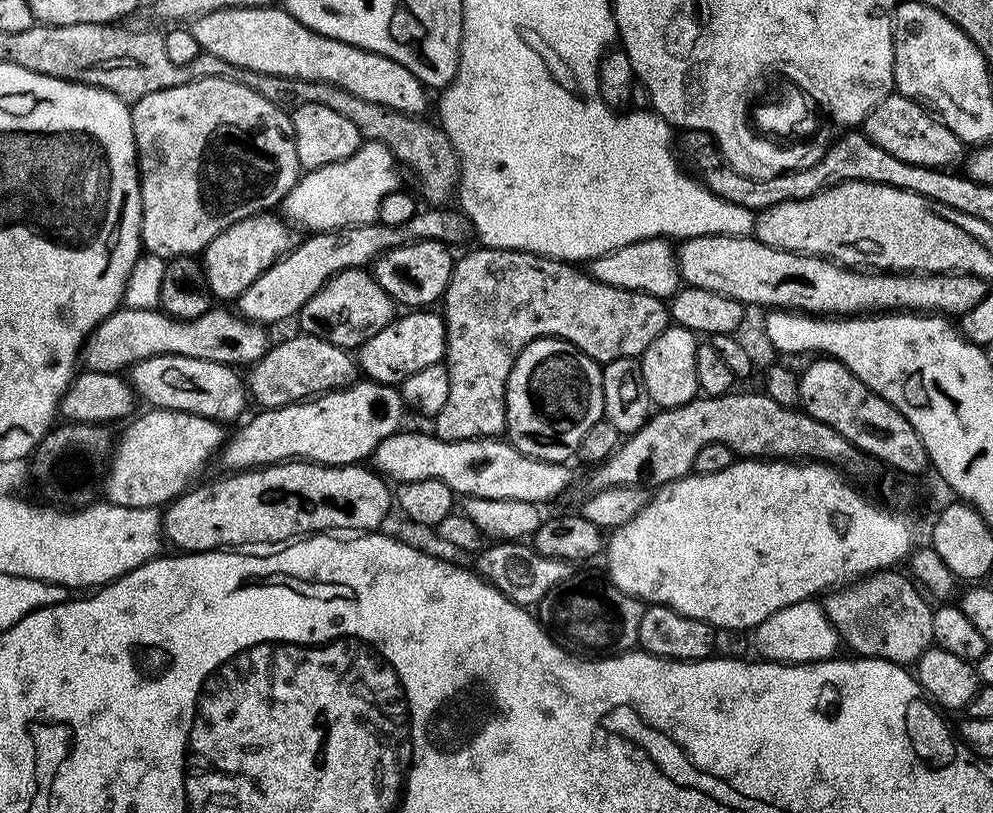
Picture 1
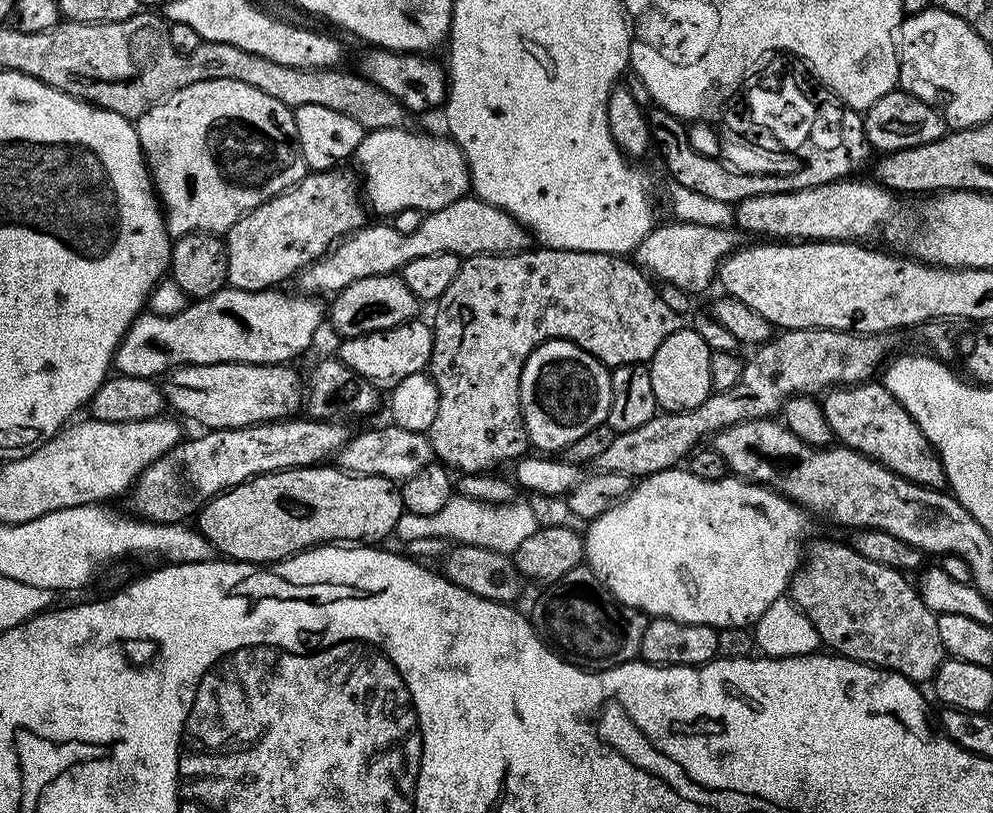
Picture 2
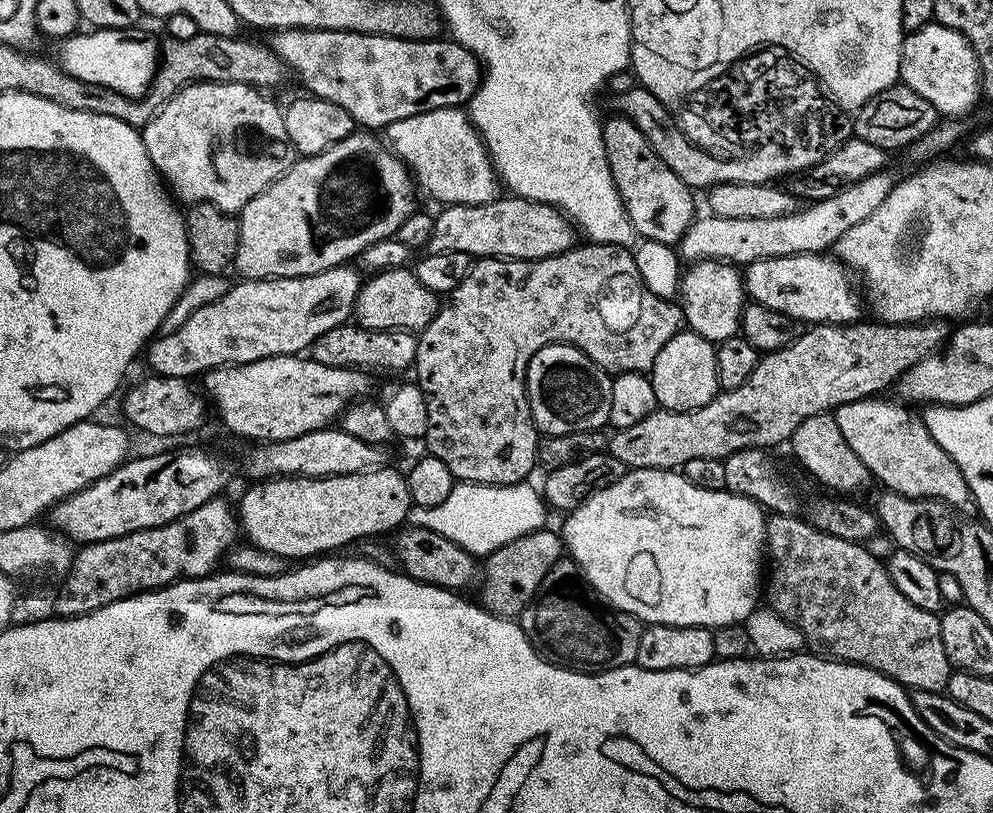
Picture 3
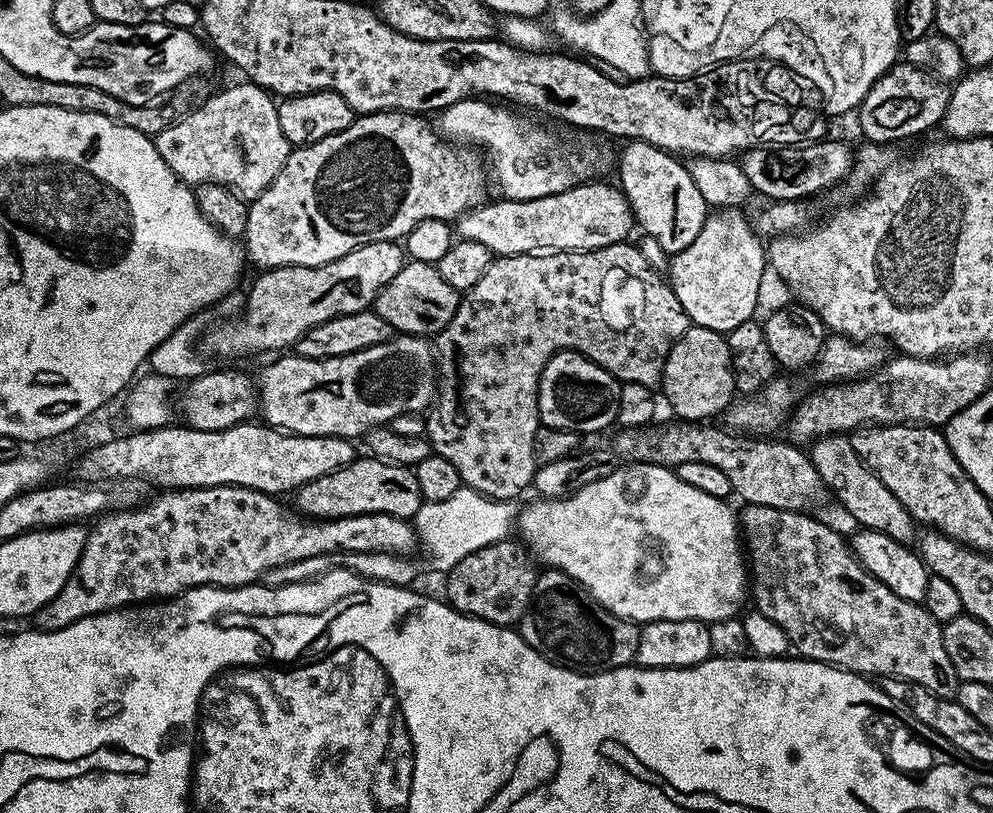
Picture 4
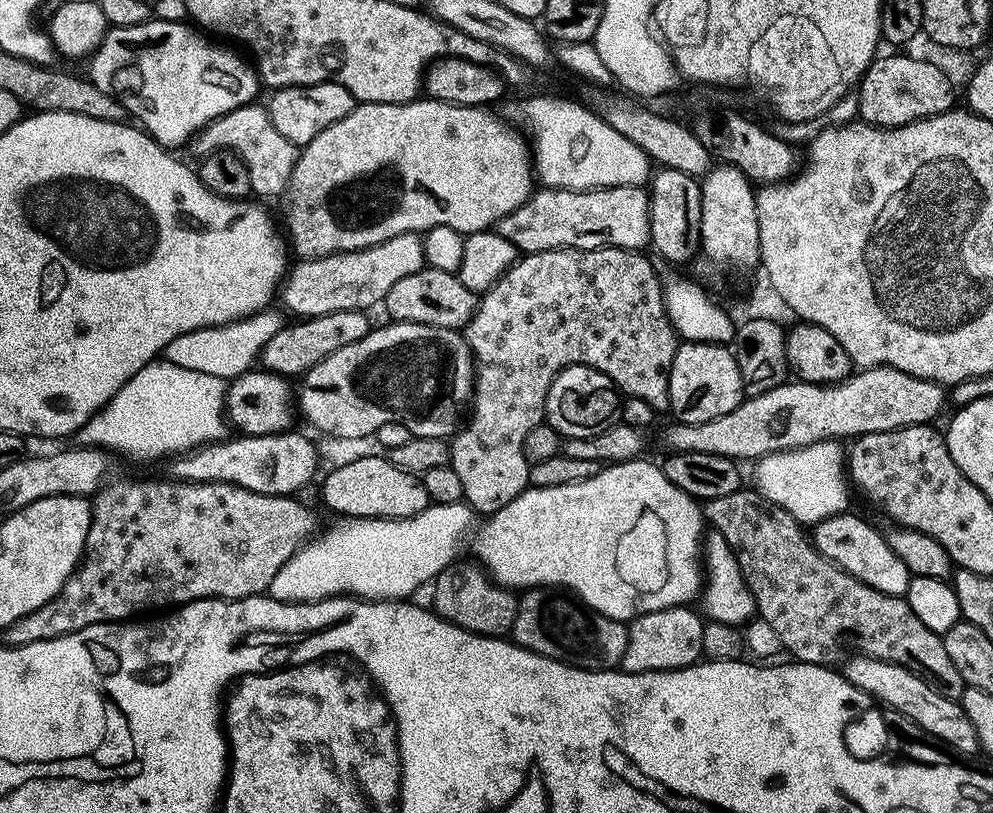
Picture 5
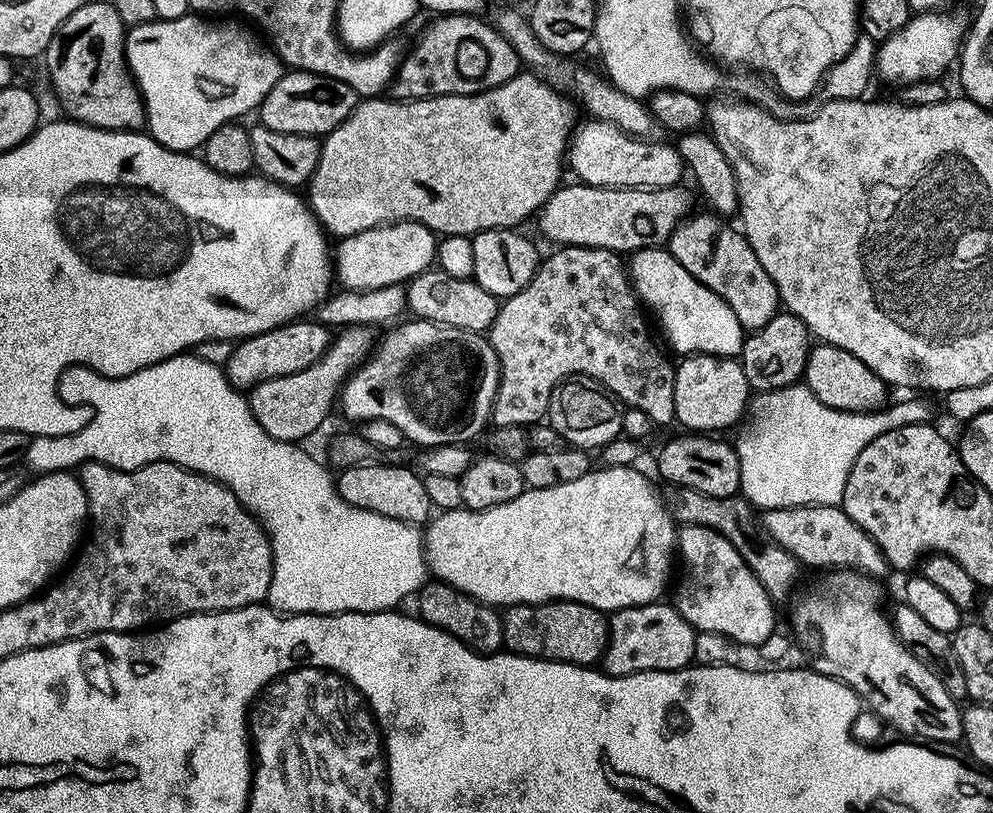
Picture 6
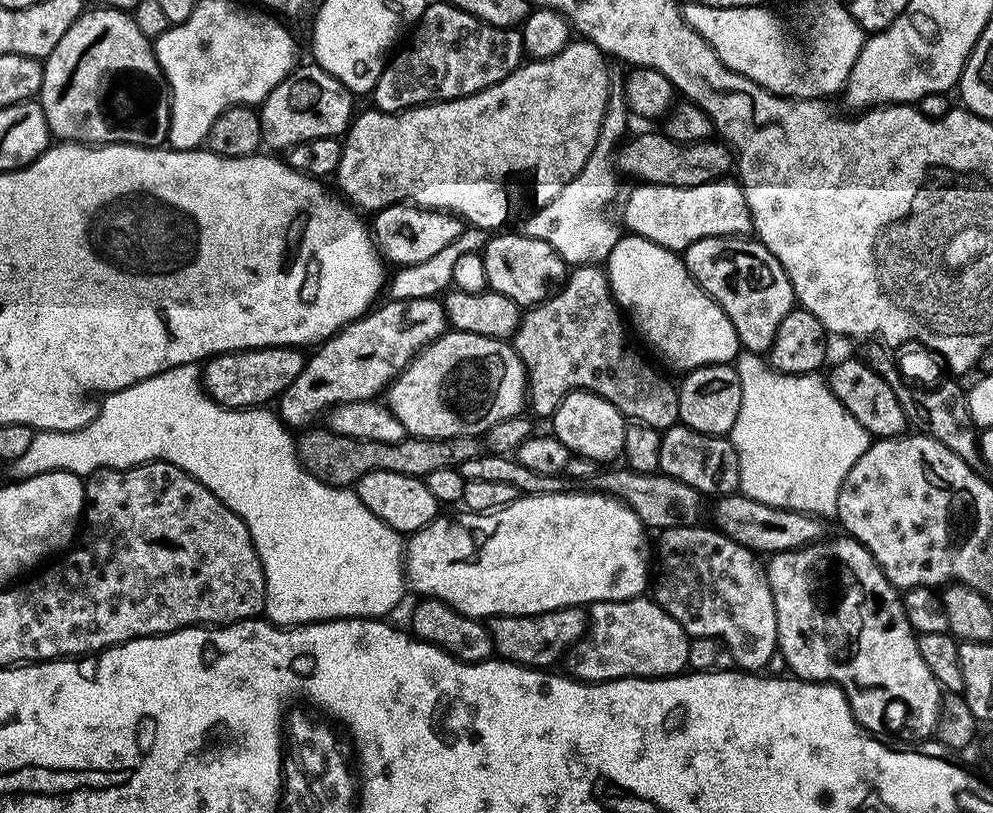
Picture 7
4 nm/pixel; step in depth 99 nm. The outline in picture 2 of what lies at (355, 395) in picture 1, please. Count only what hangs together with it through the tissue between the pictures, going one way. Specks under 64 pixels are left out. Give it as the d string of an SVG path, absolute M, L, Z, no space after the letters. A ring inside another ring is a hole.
M289 418L271 420L269 424L251 424L245 428L214 428L205 431L204 436L193 440L181 439L169 452L162 454L136 480L130 489L132 496L131 511L141 520L150 520L153 524L178 524L187 521L187 516L195 517L208 501L219 496L221 492L238 486L256 476L267 472L278 472L286 468L307 468L319 465L324 460L339 452L350 435L349 429L340 422L331 420L314 420L311 418Z

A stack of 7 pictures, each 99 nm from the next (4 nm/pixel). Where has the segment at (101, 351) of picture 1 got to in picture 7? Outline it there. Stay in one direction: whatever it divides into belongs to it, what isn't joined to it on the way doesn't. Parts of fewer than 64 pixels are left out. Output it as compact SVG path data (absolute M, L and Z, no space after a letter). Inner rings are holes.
M411 202L391 204L381 208L370 220L370 231L374 237L374 243L381 257L389 265L394 264L393 266L426 261L444 247L450 246L454 238L464 233L465 227L464 221L459 216L454 216L450 212L438 212L434 208L420 208Z

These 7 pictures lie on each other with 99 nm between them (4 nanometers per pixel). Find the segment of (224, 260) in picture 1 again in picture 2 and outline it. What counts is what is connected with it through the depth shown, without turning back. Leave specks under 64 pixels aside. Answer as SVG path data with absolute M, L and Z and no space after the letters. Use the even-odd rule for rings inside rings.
M312 170L297 182L293 188L285 187L269 198L264 204L246 213L226 233L226 249L228 255L227 283L238 290L247 292L263 292L275 289L287 276L295 277L300 269L312 264L328 253L333 244L364 227L366 208L356 201L358 188L348 181L344 172L337 170Z

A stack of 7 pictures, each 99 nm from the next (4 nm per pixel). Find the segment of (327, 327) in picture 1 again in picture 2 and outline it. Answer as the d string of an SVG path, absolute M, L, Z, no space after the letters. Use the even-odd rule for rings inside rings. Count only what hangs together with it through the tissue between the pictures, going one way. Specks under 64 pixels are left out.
M403 275L375 276L374 278L358 278L358 282L350 282L341 292L335 293L336 300L330 304L330 324L337 332L337 337L347 338L360 336L363 332L374 330L390 330L407 320L417 319L418 301L416 295L406 286Z

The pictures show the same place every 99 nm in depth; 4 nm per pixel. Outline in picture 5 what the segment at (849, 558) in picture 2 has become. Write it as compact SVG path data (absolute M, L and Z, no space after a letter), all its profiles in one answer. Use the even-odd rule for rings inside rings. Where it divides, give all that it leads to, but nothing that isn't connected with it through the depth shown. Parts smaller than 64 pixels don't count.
M741 490L726 498L707 501L702 511L705 521L718 534L722 534L722 538L726 538L742 570L742 578L750 594L754 594L759 619L770 622L770 627L778 633L781 649L785 653L789 652L793 661L832 666L843 652L857 652L910 670L915 676L921 676L931 688L938 690L942 698L957 702L962 698L966 685L962 674L958 674L958 669L954 667L954 662L950 662L950 654L946 654L943 635L926 630L918 614L910 610L907 599L882 594L858 582L858 578L846 574L846 570L830 562L830 558L822 555L812 543L805 525L787 510L769 504L755 490Z

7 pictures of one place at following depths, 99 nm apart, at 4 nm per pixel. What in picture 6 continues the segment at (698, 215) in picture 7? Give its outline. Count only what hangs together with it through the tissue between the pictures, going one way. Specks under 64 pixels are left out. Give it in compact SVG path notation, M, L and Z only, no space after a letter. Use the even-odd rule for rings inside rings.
M572 182L572 185L561 186L552 193L552 197L545 202L544 207L538 213L540 220L540 232L548 240L553 240L556 246L575 246L577 248L605 248L617 254L631 254L640 251L641 248L654 248L663 245L672 237L672 231L679 226L680 221L685 219L693 211L692 200L684 186L674 188L595 188L589 184Z

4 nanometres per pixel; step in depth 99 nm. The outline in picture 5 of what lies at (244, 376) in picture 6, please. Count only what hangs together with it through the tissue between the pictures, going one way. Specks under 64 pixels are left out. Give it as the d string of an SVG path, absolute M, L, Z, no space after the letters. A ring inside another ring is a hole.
M355 308L327 312L321 316L293 319L285 323L270 342L266 342L262 353L263 367L285 378L303 377L305 372L318 366L318 362L330 358L334 350L342 350L342 346L350 346L350 342L358 342L358 338L366 338L366 334L374 327L373 321L368 321L368 315L367 311Z

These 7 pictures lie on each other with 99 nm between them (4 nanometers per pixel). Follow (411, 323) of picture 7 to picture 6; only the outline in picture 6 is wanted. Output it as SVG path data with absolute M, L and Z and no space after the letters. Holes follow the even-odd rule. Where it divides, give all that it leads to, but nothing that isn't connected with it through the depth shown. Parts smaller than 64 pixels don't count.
M368 326L345 327L335 333L332 345L326 350L326 354L314 366L302 370L298 374L290 374L286 378L274 378L256 385L250 392L250 407L254 418L262 426L266 434L270 434L276 440L289 442L304 442L311 432L316 432L324 424L324 419L332 412L332 403L337 403L342 389L347 384L349 377L368 359L374 348L372 340L373 329Z

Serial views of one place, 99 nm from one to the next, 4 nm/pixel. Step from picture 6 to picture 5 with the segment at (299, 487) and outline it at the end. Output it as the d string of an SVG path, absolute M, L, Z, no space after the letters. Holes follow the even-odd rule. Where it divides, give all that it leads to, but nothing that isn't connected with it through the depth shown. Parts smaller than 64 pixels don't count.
M157 358L151 364L142 366L100 411L94 413L78 433L79 443L89 448L103 448L109 453L121 452L136 460L156 460L163 452L177 451L176 444L196 446L201 443L200 436L212 438L217 435L220 424L216 419L226 412L226 380L211 374L198 373L196 370L183 369L165 358ZM461 502L459 504L434 504L429 503L427 508L423 508L417 516L410 516L406 520L389 520L387 518L369 518L367 516L349 516L347 518L337 519L337 524L332 524L324 533L321 531L311 542L304 545L300 551L292 555L286 562L286 566L282 566L282 570L274 578L271 591L275 593L279 599L289 601L293 604L302 604L311 602L313 600L328 600L331 596L355 596L366 600L404 600L411 592L416 592L420 587L427 585L429 582L435 580L437 574L442 569L448 567L457 559L456 551L460 548L460 543L464 540L464 535L468 531L471 533L472 519L474 513L467 503Z

